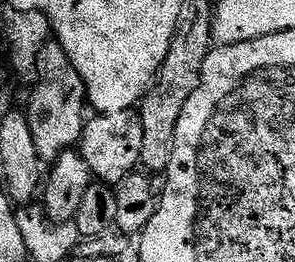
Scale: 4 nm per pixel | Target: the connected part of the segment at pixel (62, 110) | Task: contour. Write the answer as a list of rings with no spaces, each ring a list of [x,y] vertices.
[[[54,39],[40,48],[36,71],[38,80],[34,82],[35,90],[31,93],[31,102],[25,106],[25,112],[29,119],[29,131],[33,131],[33,144],[37,147],[37,155],[41,155],[45,163],[54,163],[66,149],[75,149],[83,137],[83,105],[85,109],[88,104],[87,89],[77,67],[73,67],[65,51]]]

